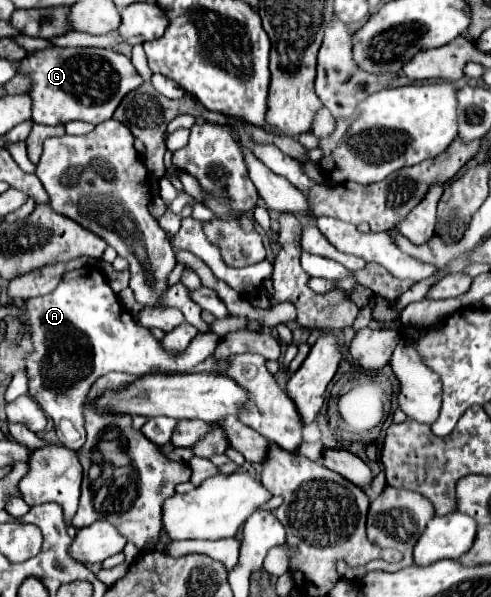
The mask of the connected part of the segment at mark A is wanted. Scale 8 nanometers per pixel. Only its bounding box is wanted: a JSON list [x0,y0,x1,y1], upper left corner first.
[26,265,218,451]

